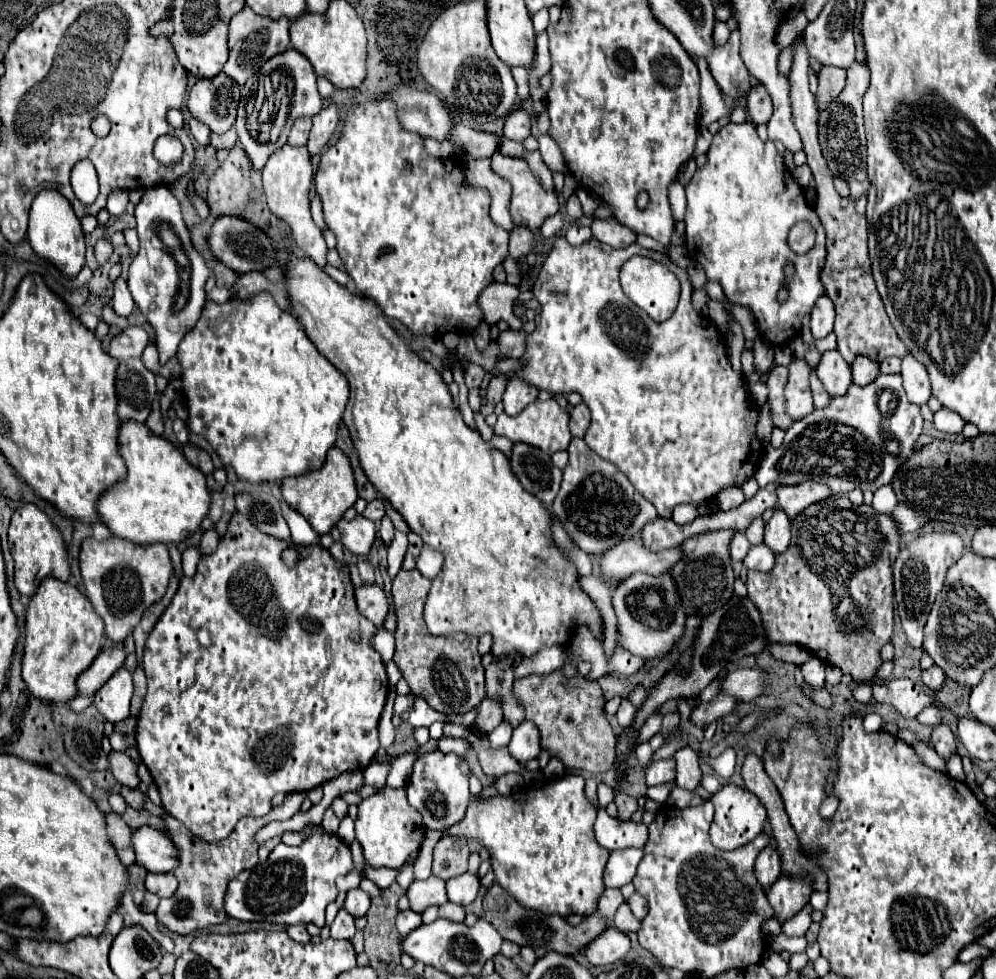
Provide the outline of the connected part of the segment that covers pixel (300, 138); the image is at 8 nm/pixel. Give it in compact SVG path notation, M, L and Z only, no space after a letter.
M312 117L296 119L290 129L290 135L288 135L288 145L294 145L294 147L306 145L308 135L310 135L310 127L312 127Z

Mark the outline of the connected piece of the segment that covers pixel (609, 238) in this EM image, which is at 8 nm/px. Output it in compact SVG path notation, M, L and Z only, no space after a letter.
M612 217L610 219L594 219L590 229L592 229L594 239L598 239L598 241L614 247L614 249L628 247L636 241L636 233Z

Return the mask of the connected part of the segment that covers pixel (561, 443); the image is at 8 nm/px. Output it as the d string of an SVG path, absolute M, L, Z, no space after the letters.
M548 399L548 401L534 401L530 403L520 415L516 417L510 417L506 413L500 413L498 415L498 421L496 421L496 427L494 427L494 433L496 435L504 435L508 437L510 441L524 441L524 443L530 443L546 453L556 453L556 451L564 451L568 449L570 441L572 441L572 435L570 435L570 429L568 429L568 421L570 421L570 415L566 409L562 409L558 405L556 399Z

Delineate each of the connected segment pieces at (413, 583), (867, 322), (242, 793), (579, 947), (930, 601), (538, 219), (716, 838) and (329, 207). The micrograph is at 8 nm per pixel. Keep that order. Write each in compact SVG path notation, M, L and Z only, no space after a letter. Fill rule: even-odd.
M418 569L400 571L392 583L392 601L398 619L394 663L410 685L412 695L422 697L432 709L446 715L468 713L476 709L478 703L486 697L482 655L478 653L478 637L466 633L454 633L444 637L430 635L422 619L428 589L430 581L422 579Z
M804 31L796 35L792 41L792 67L788 71L788 83L790 83L790 105L794 107L794 125L798 127L798 133L802 135L804 143L804 153L808 157L808 165L814 173L814 183L818 191L816 199L816 213L818 219L826 231L826 263L822 267L822 285L826 289L826 295L832 299L836 307L836 325L834 333L838 337L838 351L840 355L852 363L856 355L866 355L872 361L880 363L886 357L898 357L904 359L908 355L906 345L900 341L896 335L882 299L876 291L872 273L870 273L870 259L868 259L868 249L866 249L866 233L868 233L868 223L864 215L858 215L854 205L848 203L844 205L840 195L836 193L832 185L832 173L828 171L820 145L818 145L818 109L814 103L814 95L808 89L808 51L804 45Z
M236 513L228 527L230 529L226 531L224 539L220 539L218 549L212 555L202 557L202 561L198 563L196 575L180 579L180 587L172 603L162 613L162 617L158 619L158 623L154 625L146 641L144 667L146 667L146 677L148 677L148 693L140 709L138 727L136 727L136 747L160 791L162 807L166 809L170 817L178 819L184 827L188 827L194 835L198 835L198 839L204 839L206 843L226 839L234 831L236 823L246 815L262 817L270 813L272 797L276 793L308 791L346 771L364 771L372 763L380 747L378 719L380 719L380 713L384 709L384 703L390 691L384 663L380 655L370 649L370 637L372 637L374 625L366 617L362 617L356 609L354 585L350 581L348 567L334 561L328 549L320 545L298 547L292 541L280 541L280 539L274 539L262 533L244 515ZM286 547L296 547L300 553L300 563L294 569L284 567L280 563L280 553ZM200 627L204 627L212 637L210 647L202 647L198 643L196 635ZM174 669L204 669L204 673L174 673Z
M494 883L484 895L484 919L508 941L518 943L520 947L532 947L536 957L548 955L550 951L558 951L564 955L576 955L584 951L584 947L594 941L604 929L606 921L598 915L588 915L578 927L568 925L568 921L560 915L542 915L540 911L524 909L512 895L508 895L498 883Z
M928 533L900 549L898 559L894 561L894 591L898 615L902 619L904 633L912 647L922 647L924 625L930 615L930 607L934 605L938 591L942 589L946 571L964 555L964 551L964 541L954 533Z
M494 153L494 155L490 157L490 163L492 163L492 171L494 171L498 177L506 179L506 181L512 185L510 215L512 215L514 225L522 225L522 227L528 227L528 229L532 231L532 229L538 229L548 215L558 213L560 203L558 203L556 193L544 191L544 189L540 187L538 179L532 175L532 171L528 169L528 165L526 165L524 159L514 159L514 157L504 157L504 155L500 155L500 153Z
M726 783L708 801L716 809L714 821L712 821L712 827L710 827L710 839L718 849L738 849L738 847L750 843L752 839L756 839L762 833L762 827L766 823L766 809L758 801L758 797L752 795L750 791L746 791L744 787Z
M366 101L366 103L356 105L348 113L340 139L334 145L330 145L326 149L326 153L322 153L322 161L320 161L320 167L316 171L316 193L320 195L322 205L324 205L324 221L334 231L334 235L338 239L336 249L338 249L340 259L344 261L346 273L352 277L358 293L374 299L386 317L402 321L414 335L442 335L446 331L458 331L458 333L460 331L474 331L474 327L482 321L482 313L480 313L480 307L476 305L476 299L482 293L482 289L492 283L492 271L496 269L496 265L500 265L504 261L504 257L508 255L508 231L498 227L490 219L490 215L488 215L490 195L484 189L474 189L466 183L464 167L458 161L436 159L436 157L428 155L422 147L422 137L416 133L408 133L400 127L394 103ZM406 161L412 163L410 175L404 175Z

